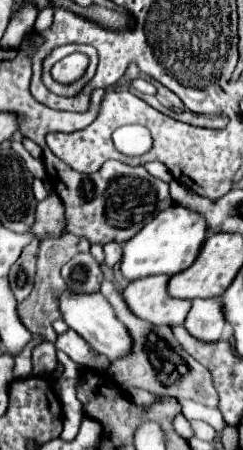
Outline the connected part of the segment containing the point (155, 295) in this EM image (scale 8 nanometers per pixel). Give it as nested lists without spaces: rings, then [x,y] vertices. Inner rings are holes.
[[[152,275],[128,283],[122,293],[128,309],[152,325],[182,325],[190,311],[190,301],[170,297],[166,293],[168,279],[170,277]]]

